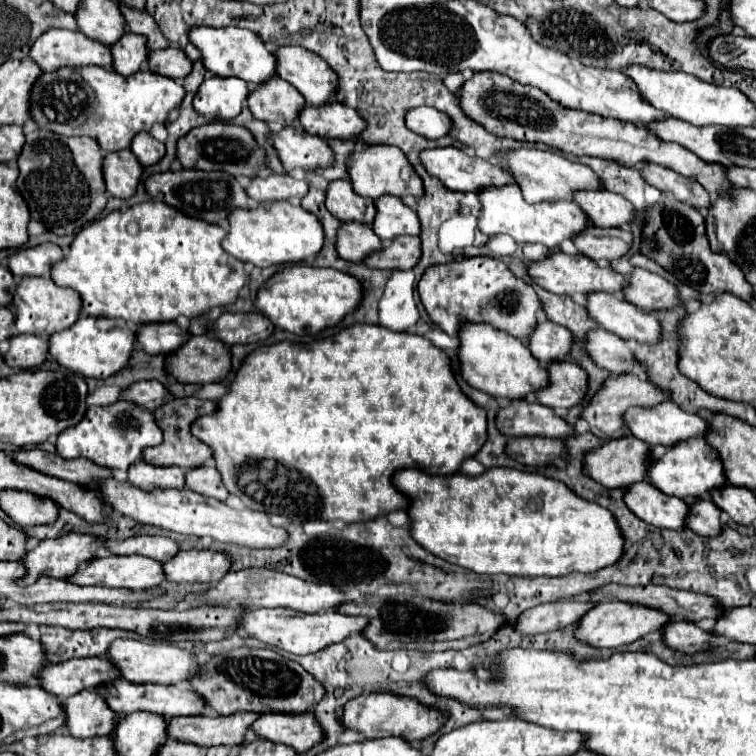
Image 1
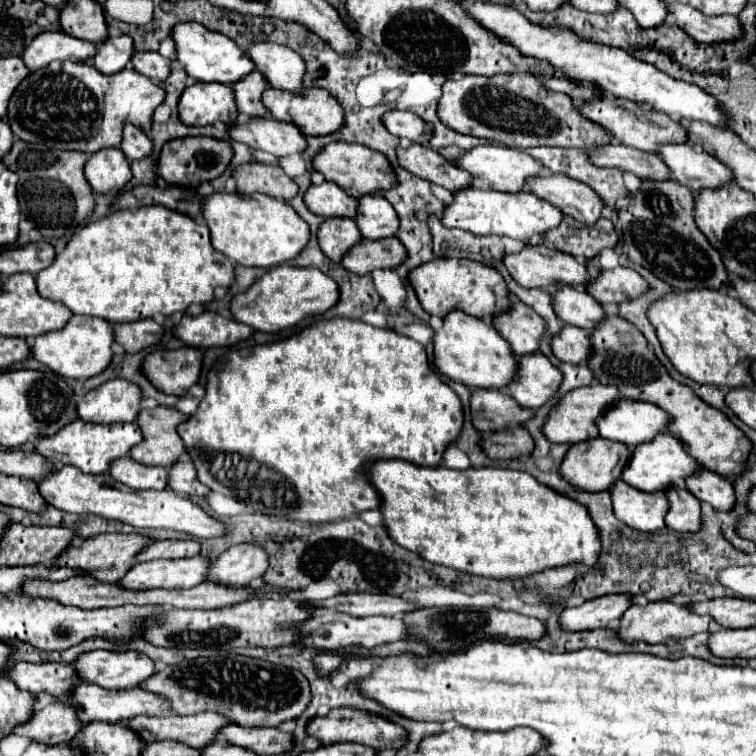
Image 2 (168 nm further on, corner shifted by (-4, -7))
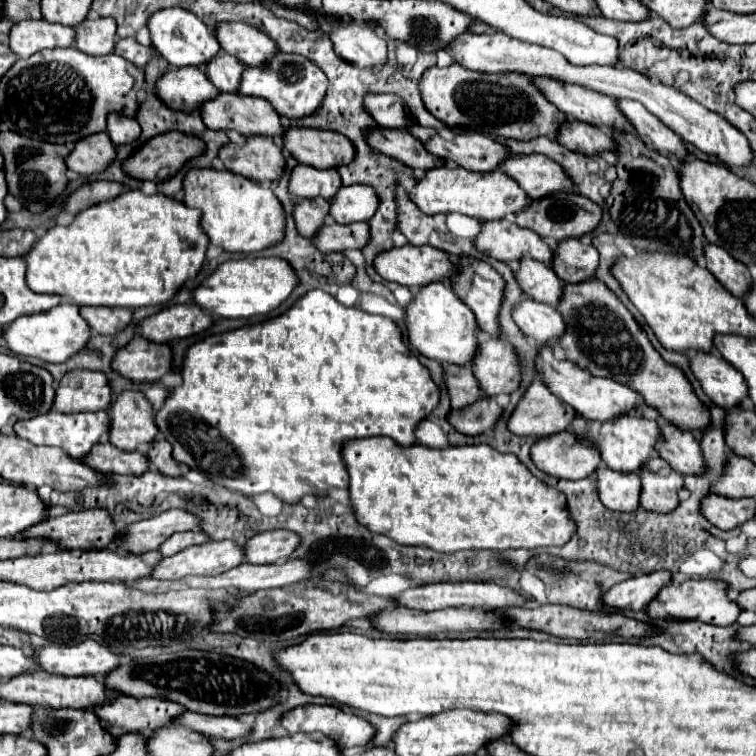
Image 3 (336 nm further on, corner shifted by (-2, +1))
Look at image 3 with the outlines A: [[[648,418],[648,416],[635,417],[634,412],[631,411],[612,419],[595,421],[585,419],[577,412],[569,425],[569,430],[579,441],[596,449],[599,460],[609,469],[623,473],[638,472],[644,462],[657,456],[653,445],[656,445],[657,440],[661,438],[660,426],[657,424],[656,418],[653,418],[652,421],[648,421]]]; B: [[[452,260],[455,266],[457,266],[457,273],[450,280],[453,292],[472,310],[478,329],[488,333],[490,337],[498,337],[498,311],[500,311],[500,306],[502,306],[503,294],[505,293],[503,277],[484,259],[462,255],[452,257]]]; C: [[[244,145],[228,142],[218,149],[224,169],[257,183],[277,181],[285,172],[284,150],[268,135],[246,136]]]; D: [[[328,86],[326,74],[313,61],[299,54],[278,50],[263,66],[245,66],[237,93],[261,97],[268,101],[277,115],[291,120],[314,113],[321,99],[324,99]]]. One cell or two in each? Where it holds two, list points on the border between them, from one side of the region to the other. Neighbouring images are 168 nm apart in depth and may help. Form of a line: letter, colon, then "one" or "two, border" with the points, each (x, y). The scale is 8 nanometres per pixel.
A: one
B: one
C: one
D: one

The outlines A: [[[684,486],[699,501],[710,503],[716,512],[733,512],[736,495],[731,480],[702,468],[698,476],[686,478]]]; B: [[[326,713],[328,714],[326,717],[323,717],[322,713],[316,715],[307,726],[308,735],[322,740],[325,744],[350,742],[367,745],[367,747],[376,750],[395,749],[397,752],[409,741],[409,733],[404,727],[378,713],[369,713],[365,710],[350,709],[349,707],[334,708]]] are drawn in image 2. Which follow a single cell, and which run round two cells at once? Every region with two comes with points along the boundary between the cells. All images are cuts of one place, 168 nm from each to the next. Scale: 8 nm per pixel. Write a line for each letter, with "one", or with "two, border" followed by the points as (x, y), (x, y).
A: one
B: one

